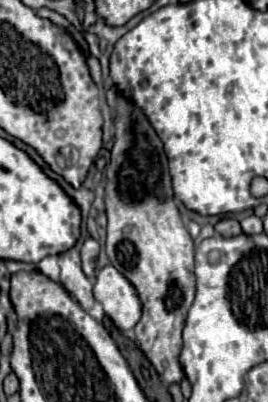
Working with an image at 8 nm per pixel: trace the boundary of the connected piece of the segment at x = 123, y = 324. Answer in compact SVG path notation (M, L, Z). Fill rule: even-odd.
M104 266L94 284L94 298L104 306L104 312L114 320L120 330L130 330L136 326L142 314L142 302L134 286L114 268Z

